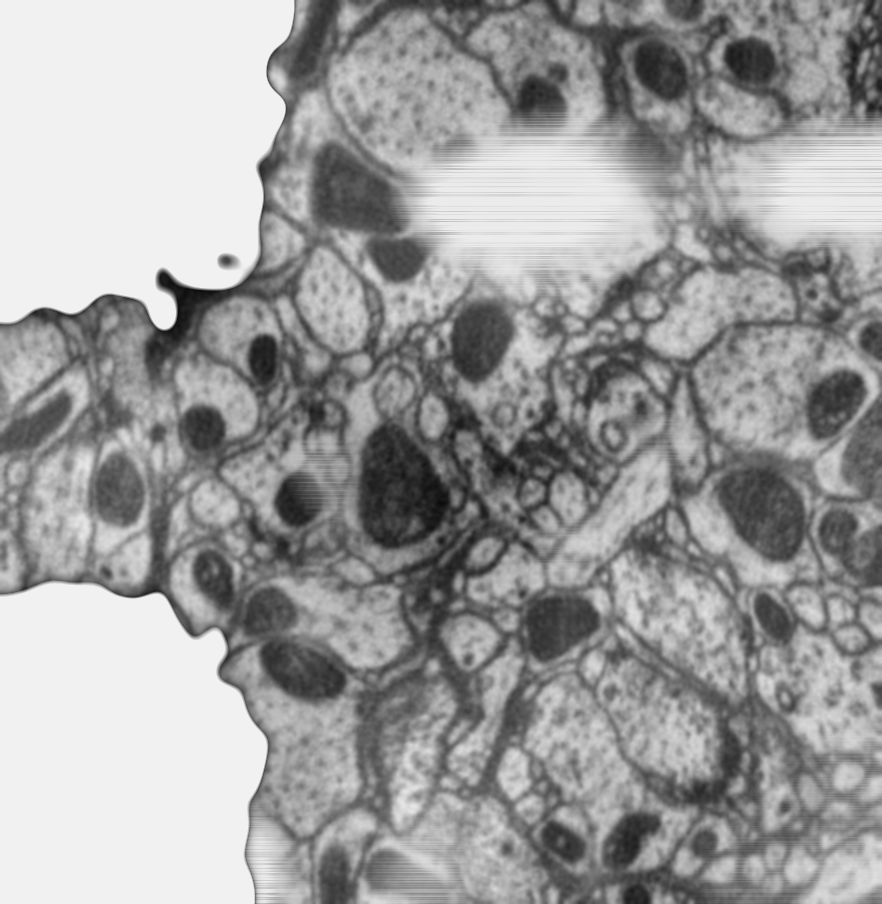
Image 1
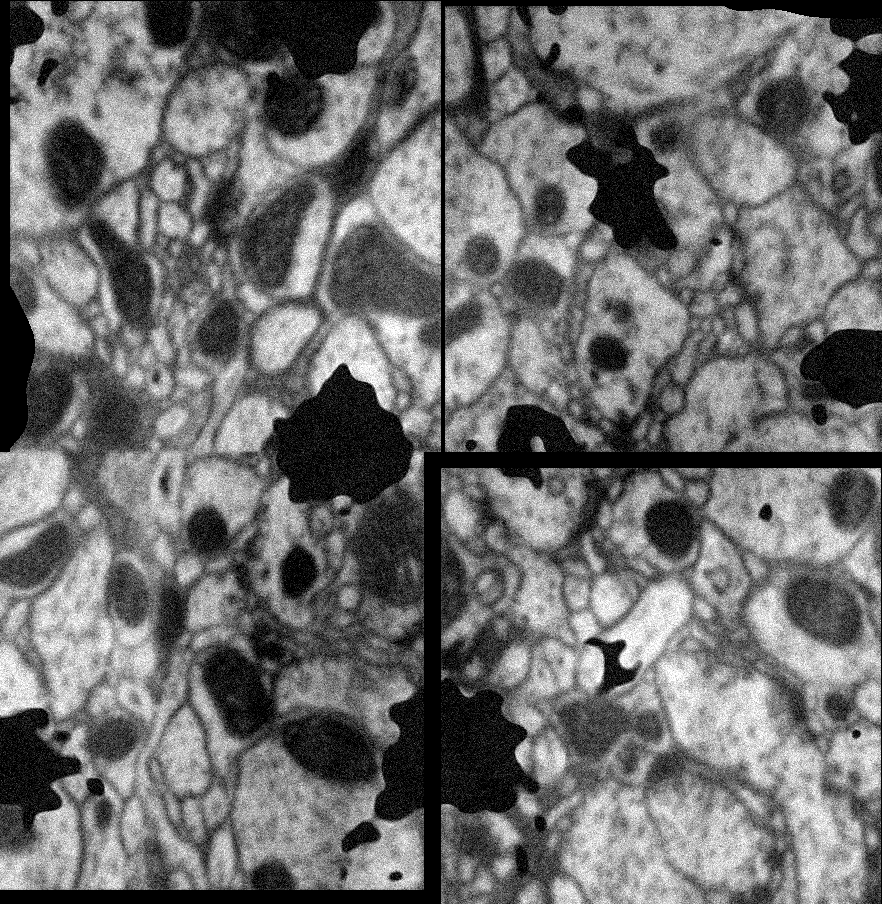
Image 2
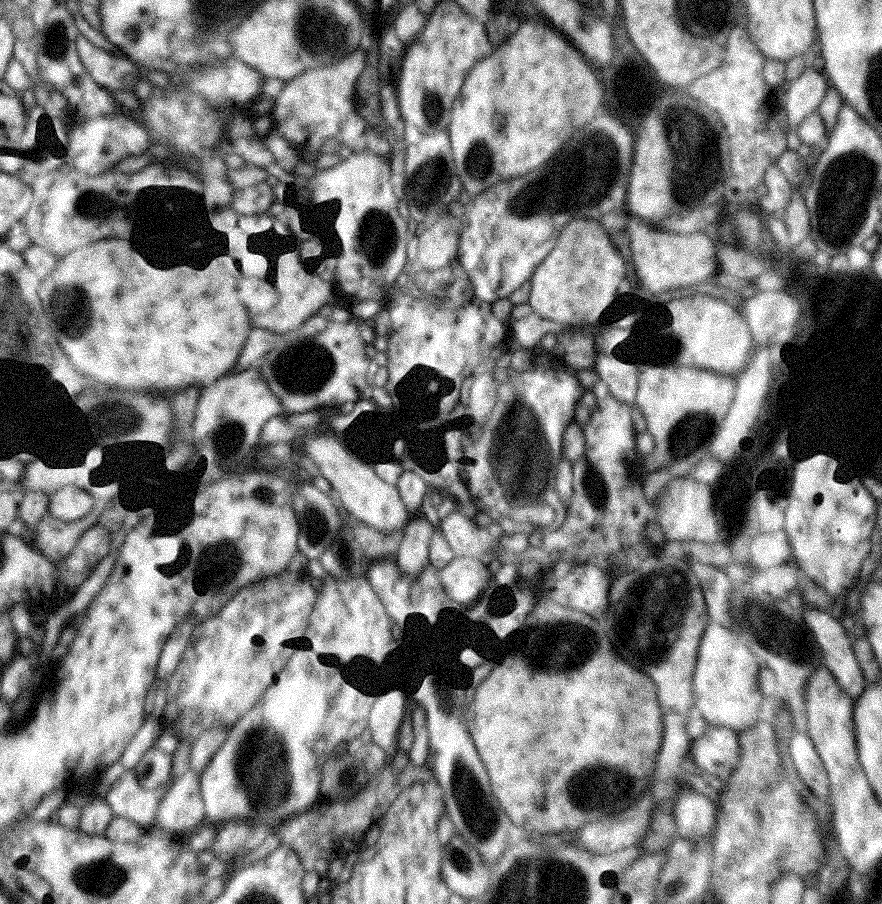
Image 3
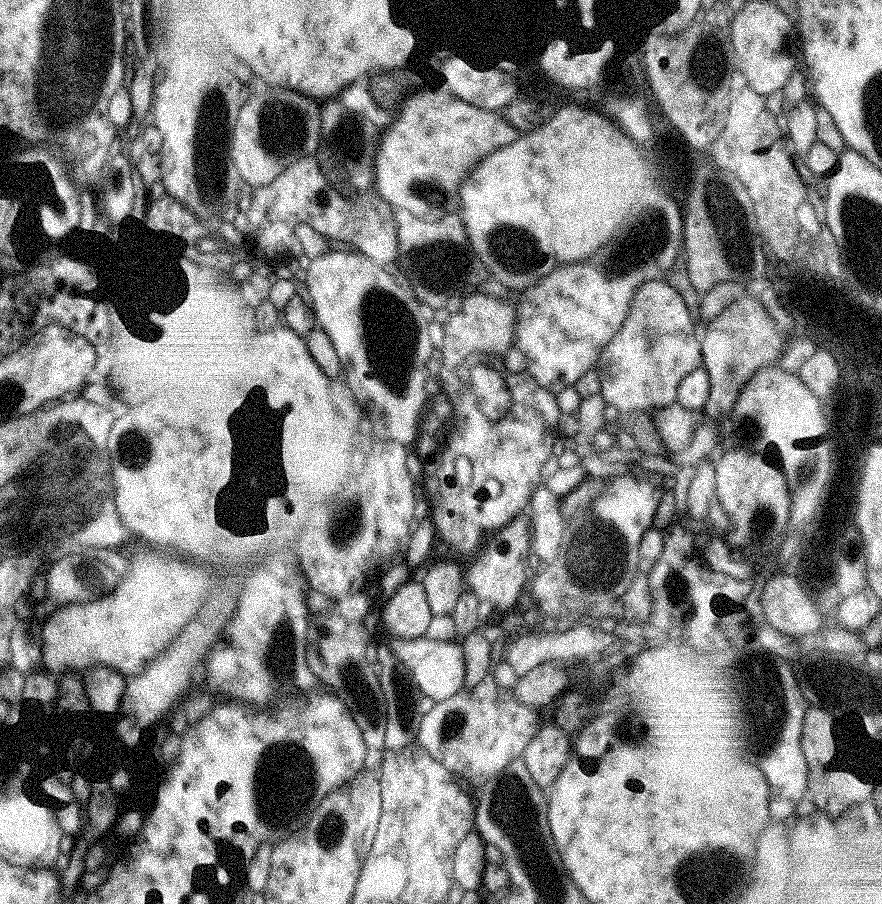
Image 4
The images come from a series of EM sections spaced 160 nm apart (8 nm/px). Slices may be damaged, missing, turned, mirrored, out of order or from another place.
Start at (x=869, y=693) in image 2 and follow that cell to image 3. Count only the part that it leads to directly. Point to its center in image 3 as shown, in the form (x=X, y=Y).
(x=69, y=506)

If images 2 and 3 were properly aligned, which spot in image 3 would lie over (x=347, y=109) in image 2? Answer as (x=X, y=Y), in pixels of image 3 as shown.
(x=640, y=10)

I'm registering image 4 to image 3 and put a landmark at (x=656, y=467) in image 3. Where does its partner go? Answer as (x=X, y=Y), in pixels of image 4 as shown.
(x=728, y=550)

